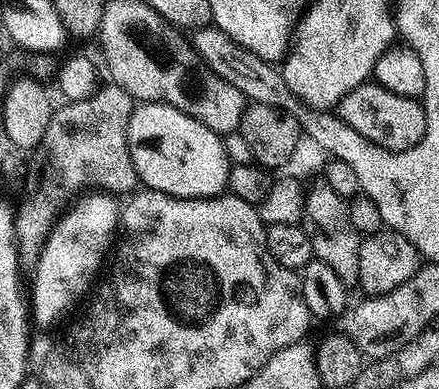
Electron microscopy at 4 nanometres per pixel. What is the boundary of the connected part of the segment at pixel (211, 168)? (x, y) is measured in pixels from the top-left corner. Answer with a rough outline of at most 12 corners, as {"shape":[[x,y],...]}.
{"shape":[[137,103],[126,142],[139,183],[205,200],[228,187],[221,133]]}

